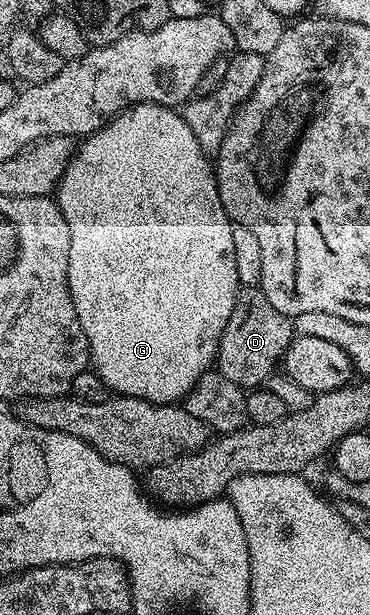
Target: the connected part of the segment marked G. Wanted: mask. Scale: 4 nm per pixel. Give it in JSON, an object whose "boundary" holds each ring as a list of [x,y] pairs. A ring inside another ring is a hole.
{"boundary":[[[133,105],[102,125],[97,132],[82,138],[75,156],[67,164],[65,175],[59,180],[57,204],[71,232],[69,291],[73,295],[77,319],[81,319],[81,327],[91,348],[90,364],[94,371],[112,394],[145,399],[154,405],[182,402],[197,379],[212,368],[225,323],[229,323],[229,315],[233,315],[233,303],[241,288],[237,263],[233,260],[233,222],[221,203],[212,158],[201,151],[201,143],[197,143],[197,135],[189,131],[189,123],[185,123],[182,112],[165,105]]]}

